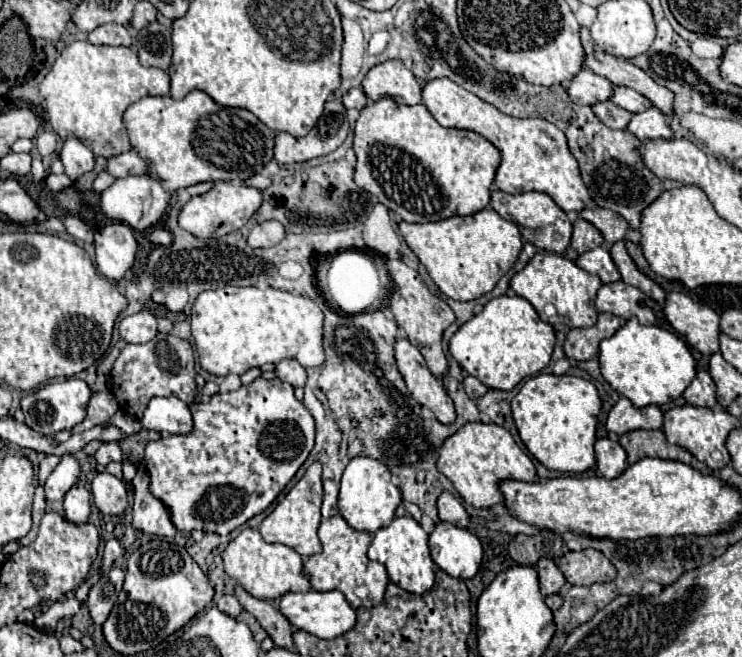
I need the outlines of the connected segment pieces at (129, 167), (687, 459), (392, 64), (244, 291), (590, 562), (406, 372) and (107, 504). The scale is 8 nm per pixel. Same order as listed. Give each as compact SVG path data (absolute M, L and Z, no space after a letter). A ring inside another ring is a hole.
M128 151L108 159L108 173L122 179L128 175L144 175L148 173L148 167L146 161L136 151Z
M638 429L638 431L624 433L618 441L628 453L628 465L634 465L644 457L658 457L658 459L676 459L686 465L696 465L696 469L700 469L698 461L686 449L678 445L670 445L662 431Z
M384 61L372 67L364 79L364 93L378 101L392 97L400 105L416 105L422 101L422 87L414 73L402 61Z
M222 287L198 295L192 307L192 337L200 365L212 375L244 375L264 363L296 359L302 367L324 363L324 313L310 299L280 289Z
M582 549L578 553L568 551L558 567L572 585L610 583L616 579L616 567L596 549Z
M408 339L396 341L396 363L398 371L406 381L412 397L426 409L430 409L436 419L444 425L452 425L456 421L454 401L448 397L440 379L436 379L418 347L414 347Z
M98 473L94 477L92 495L94 495L96 507L104 515L120 517L130 505L128 491L126 491L124 483L120 479L116 479L114 475L110 475L110 473Z

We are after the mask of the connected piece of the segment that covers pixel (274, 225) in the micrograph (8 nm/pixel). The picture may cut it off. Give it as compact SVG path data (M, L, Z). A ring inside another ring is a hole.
M264 221L264 223L258 223L250 231L246 243L250 247L254 247L254 249L266 249L266 247L278 245L284 239L284 235L286 235L286 231L284 231L282 223L278 223L278 221Z

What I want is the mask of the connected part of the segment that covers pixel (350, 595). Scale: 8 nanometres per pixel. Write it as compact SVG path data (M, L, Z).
M334 515L334 517L320 523L318 537L322 541L322 553L308 557L308 561L304 563L304 573L310 575L312 589L316 589L316 591L338 589L344 593L344 597L348 599L348 603L354 609L376 607L378 603L382 603L384 593L386 593L386 585L388 585L388 573L386 573L386 567L382 567L380 563L370 561L366 557L372 535L368 531L352 529L344 521L344 517Z

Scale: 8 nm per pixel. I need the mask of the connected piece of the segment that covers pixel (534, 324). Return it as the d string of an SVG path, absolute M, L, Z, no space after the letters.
M502 295L486 303L482 313L464 323L450 339L450 353L464 371L478 377L486 387L510 391L522 379L540 373L556 345L554 329L544 323L534 307L518 295Z

